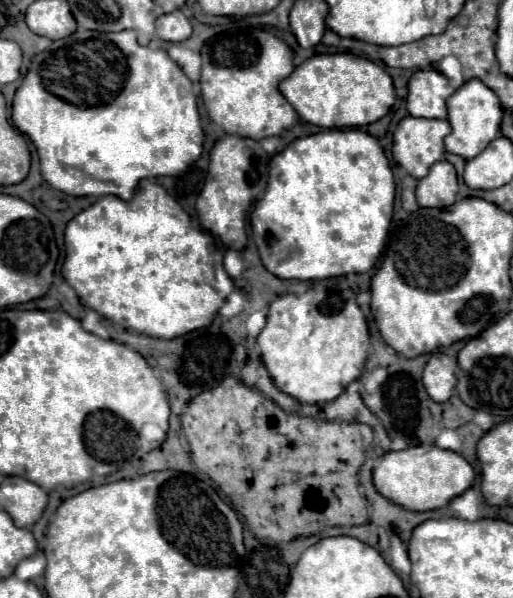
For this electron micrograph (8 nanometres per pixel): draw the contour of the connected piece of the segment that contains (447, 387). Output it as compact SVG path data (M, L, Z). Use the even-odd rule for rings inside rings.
M445 353L431 355L423 371L423 385L433 401L443 403L451 397L451 391L457 383L455 369L457 369L457 361L453 357L447 357Z

